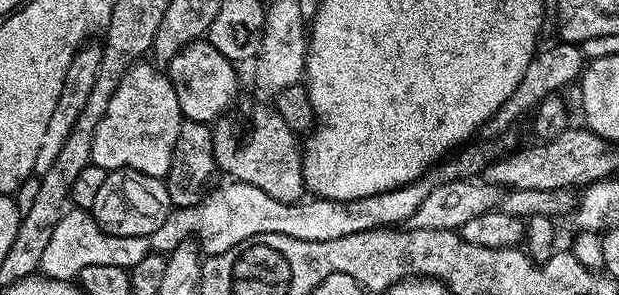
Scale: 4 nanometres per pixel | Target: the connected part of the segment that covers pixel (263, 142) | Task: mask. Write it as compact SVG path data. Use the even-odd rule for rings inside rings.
M255 103L243 111L240 119L223 117L213 127L215 165L232 180L263 189L269 197L283 203L294 203L295 191L305 191L303 153L297 132L285 125L274 106Z

